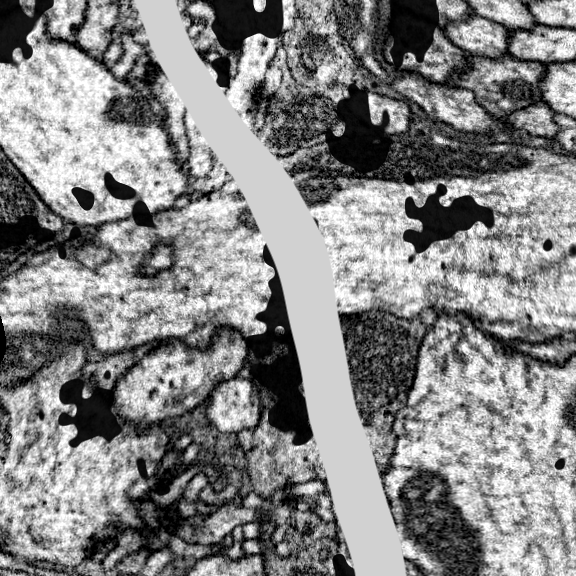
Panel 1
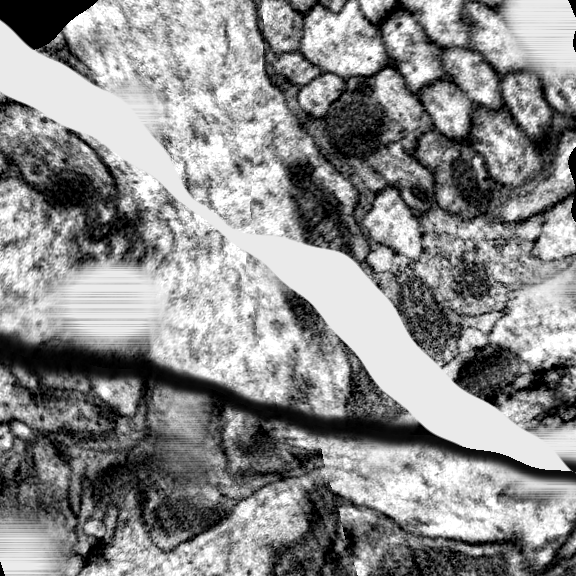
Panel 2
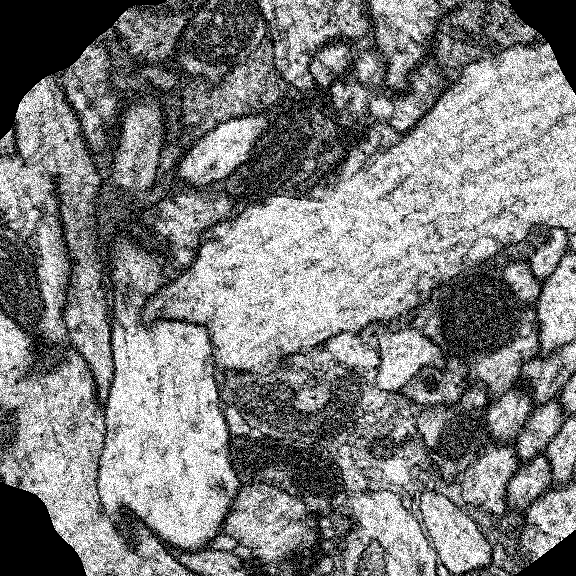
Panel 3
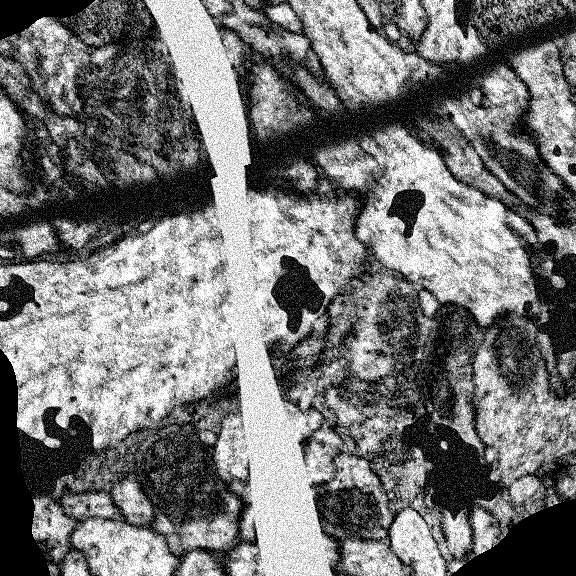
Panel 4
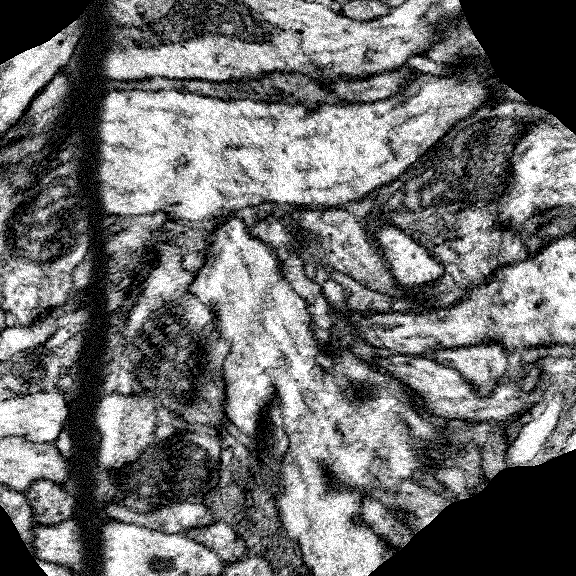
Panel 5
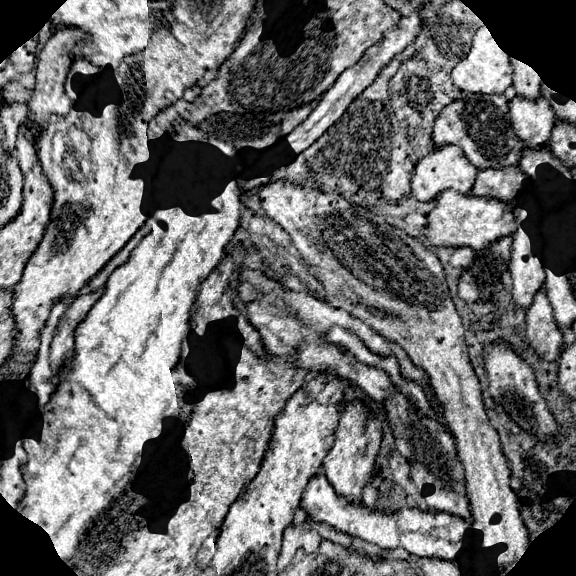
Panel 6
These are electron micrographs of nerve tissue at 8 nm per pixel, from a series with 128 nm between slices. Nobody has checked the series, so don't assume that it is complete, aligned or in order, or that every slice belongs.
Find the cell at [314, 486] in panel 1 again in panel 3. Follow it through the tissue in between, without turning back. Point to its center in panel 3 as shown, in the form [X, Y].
[166, 79]

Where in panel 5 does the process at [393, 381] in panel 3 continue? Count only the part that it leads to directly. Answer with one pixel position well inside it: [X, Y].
[126, 420]

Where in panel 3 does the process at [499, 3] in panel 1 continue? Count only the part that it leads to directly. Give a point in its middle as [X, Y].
[538, 430]

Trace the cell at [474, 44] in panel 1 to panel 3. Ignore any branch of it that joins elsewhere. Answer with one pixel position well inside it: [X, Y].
[504, 417]

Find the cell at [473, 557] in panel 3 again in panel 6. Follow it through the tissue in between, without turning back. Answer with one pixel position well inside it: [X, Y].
[487, 70]

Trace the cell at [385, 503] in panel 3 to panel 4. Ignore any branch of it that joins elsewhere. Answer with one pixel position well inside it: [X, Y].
[458, 535]

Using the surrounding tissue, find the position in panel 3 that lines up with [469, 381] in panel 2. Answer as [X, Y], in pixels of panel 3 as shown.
[282, 463]

